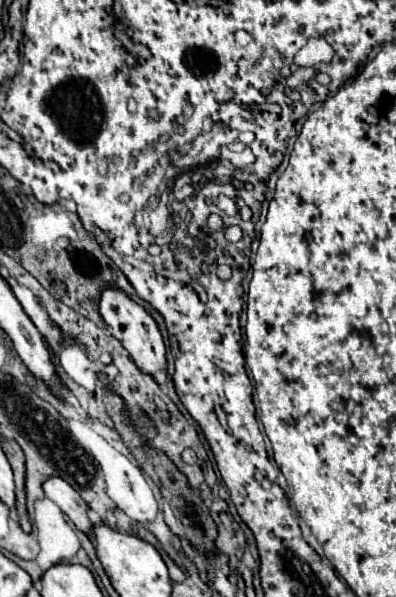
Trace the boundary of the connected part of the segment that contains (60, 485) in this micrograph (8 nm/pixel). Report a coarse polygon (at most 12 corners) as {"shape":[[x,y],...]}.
{"shape":[[48,476],[42,490],[90,536],[86,502],[66,480]]}

